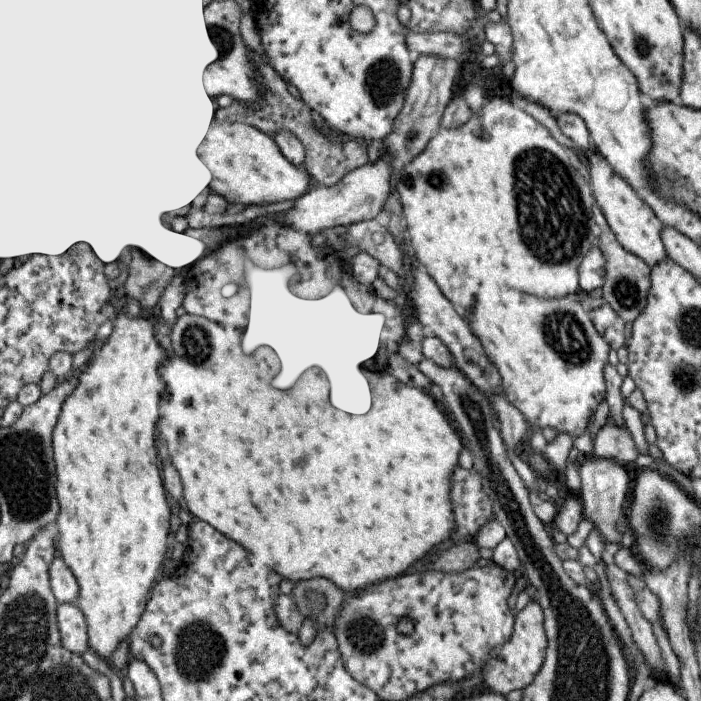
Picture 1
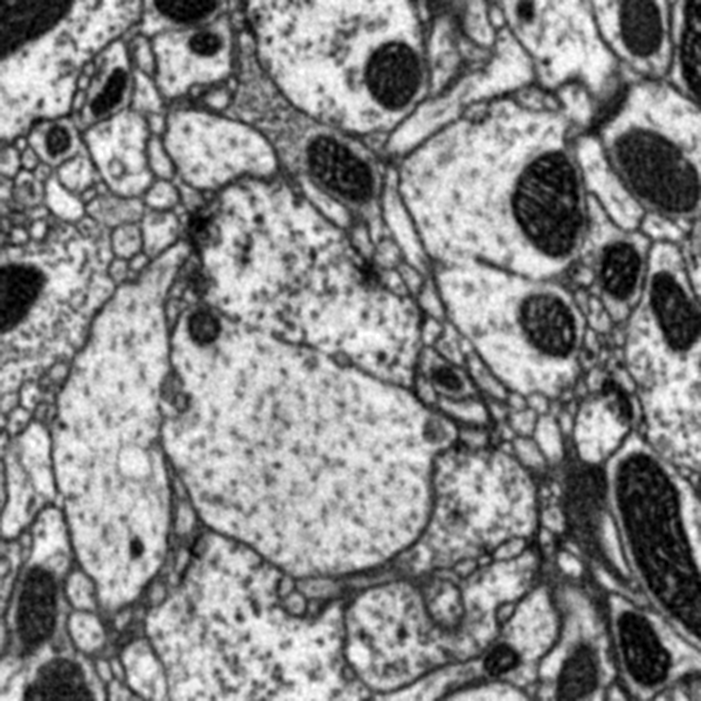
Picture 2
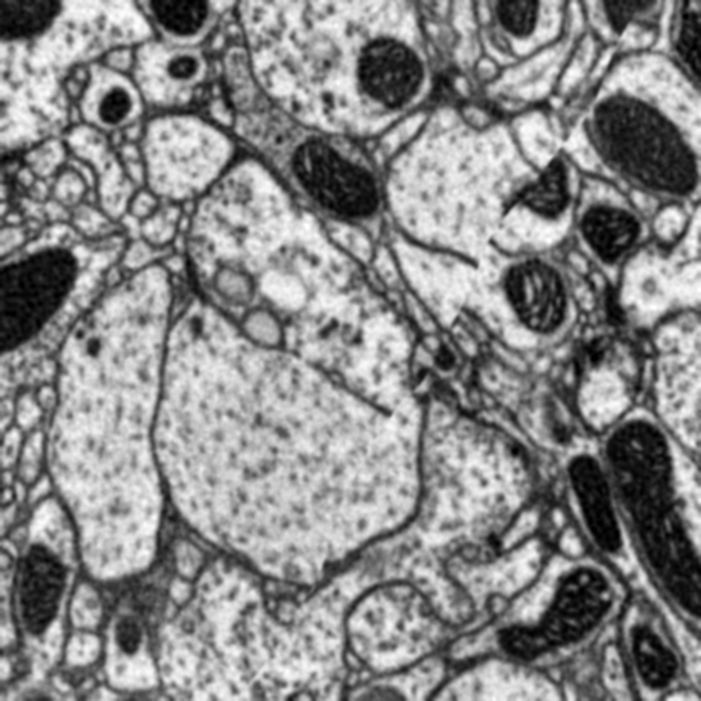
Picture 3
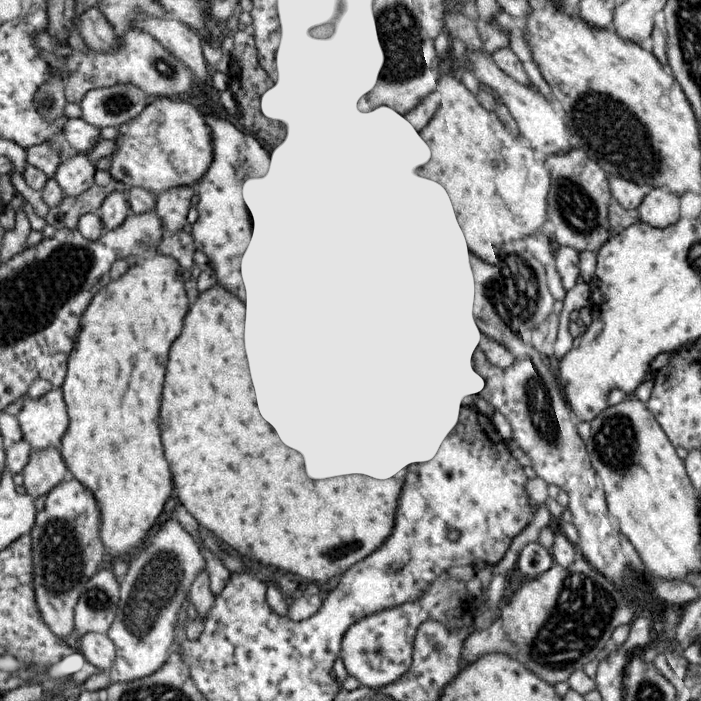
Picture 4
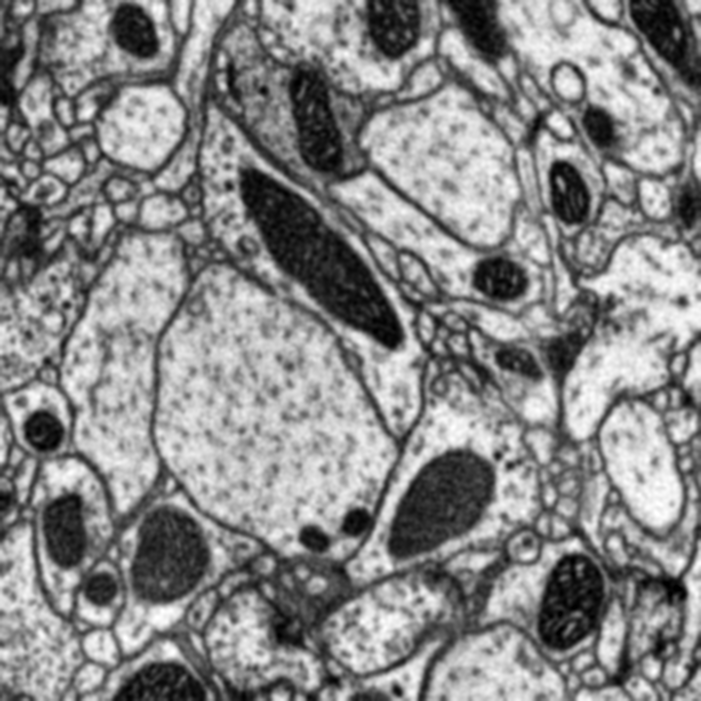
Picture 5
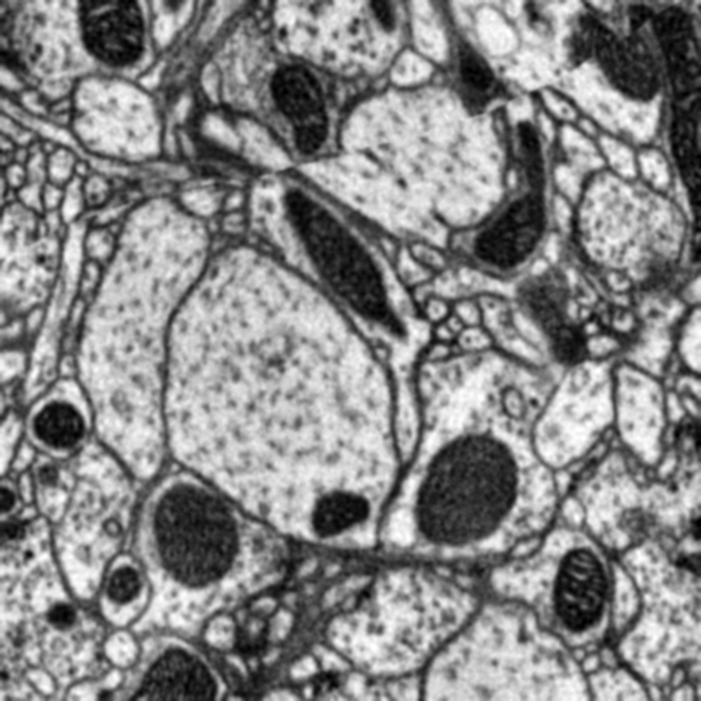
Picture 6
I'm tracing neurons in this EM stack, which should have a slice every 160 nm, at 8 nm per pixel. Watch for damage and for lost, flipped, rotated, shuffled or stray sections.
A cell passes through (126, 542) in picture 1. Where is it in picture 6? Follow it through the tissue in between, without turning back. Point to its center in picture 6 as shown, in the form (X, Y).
(119, 352)

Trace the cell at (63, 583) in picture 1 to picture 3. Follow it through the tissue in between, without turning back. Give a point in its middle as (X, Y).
(86, 607)

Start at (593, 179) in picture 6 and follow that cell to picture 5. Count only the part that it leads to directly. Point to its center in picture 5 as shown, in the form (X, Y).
(592, 248)

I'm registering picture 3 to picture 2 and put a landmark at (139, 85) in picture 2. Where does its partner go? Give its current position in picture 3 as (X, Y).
(132, 97)

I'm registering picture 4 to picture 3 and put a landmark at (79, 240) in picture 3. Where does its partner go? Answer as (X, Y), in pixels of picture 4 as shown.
(90, 238)

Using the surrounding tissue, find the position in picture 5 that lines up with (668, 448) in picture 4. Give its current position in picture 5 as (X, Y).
(672, 458)

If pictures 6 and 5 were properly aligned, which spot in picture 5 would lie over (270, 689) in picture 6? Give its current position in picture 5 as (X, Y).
(260, 693)

